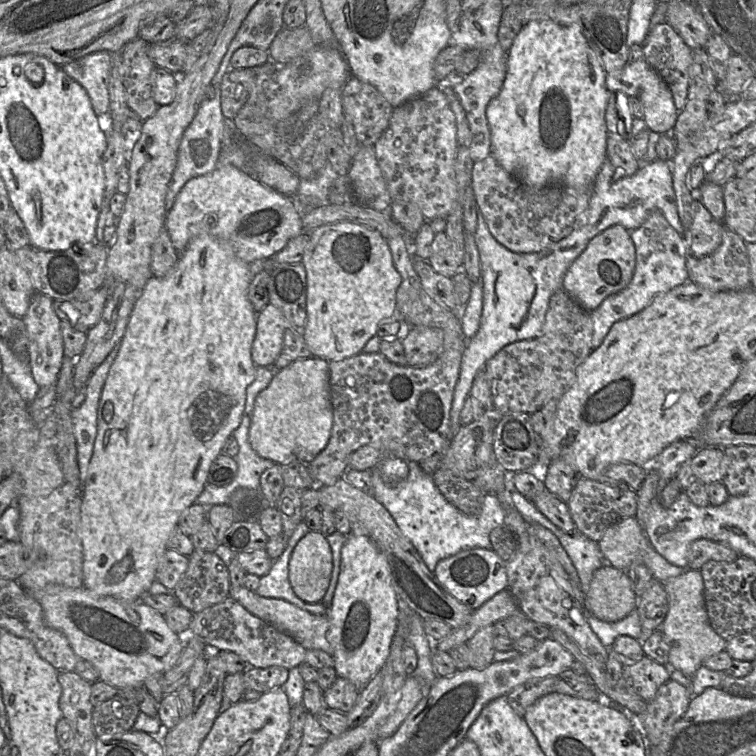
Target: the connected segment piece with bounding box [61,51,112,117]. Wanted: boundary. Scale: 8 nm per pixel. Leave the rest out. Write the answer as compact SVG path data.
M107 51L88 54L61 66L87 92L93 110L99 117L109 112L109 76L112 56Z

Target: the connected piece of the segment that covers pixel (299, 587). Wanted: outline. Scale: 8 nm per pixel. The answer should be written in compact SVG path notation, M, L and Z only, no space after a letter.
M310 530L290 556L288 579L293 592L306 603L321 603L332 571L332 551L326 536Z

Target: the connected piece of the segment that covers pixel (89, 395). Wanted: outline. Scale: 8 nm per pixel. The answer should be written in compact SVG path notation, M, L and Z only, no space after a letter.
M117 343L105 360L93 372L84 387L85 399L83 403L78 408L73 408L71 412L81 488L83 488L87 478L88 466L97 434L97 409L101 392L119 347L120 343Z

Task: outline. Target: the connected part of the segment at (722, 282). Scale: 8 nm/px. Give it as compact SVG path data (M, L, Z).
M723 224L722 241L719 247L705 257L688 255L686 268L689 280L711 291L740 291L751 287L750 263L746 242Z

